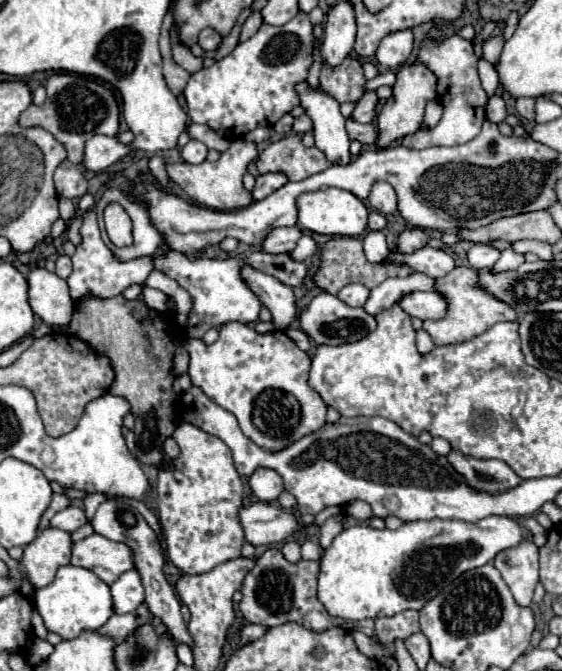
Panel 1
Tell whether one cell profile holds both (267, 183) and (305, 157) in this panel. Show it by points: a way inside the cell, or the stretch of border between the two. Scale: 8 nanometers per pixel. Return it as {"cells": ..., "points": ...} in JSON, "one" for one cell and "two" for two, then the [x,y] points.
{"cells":"two","points":[[261,175],[269,173],[282,173],[288,177],[289,181]]}

